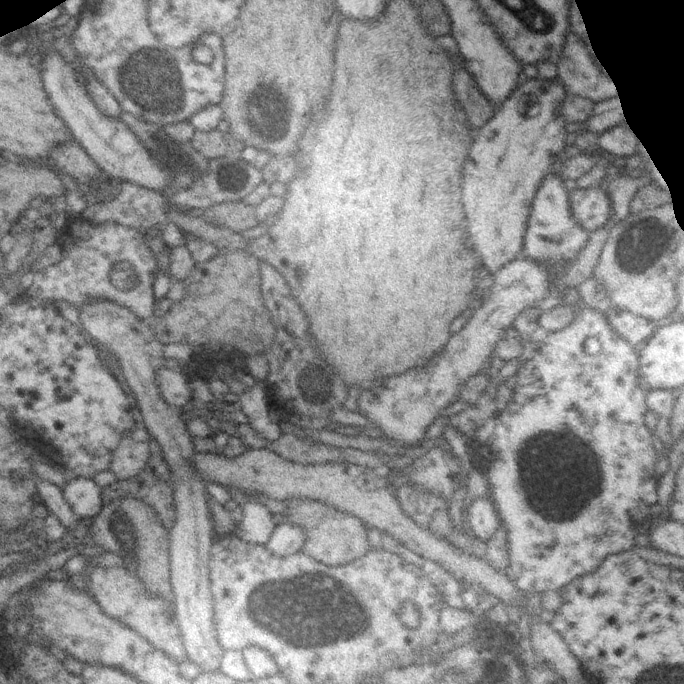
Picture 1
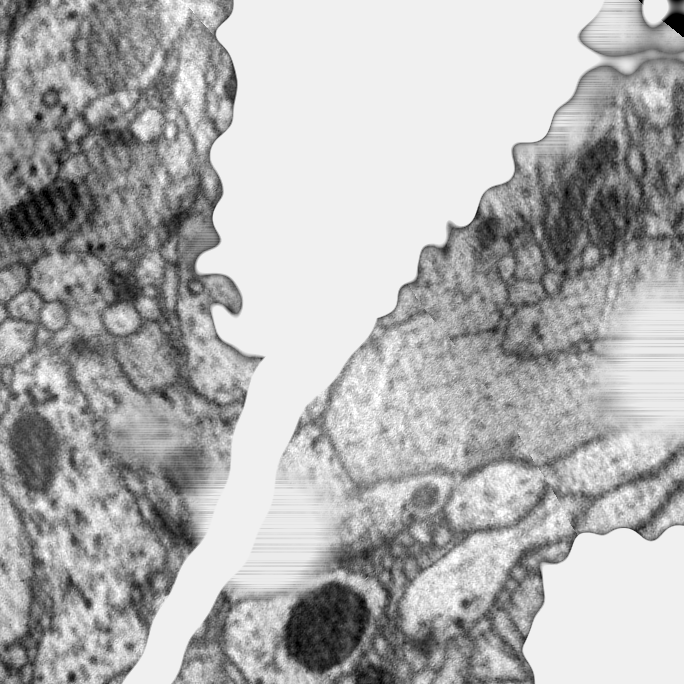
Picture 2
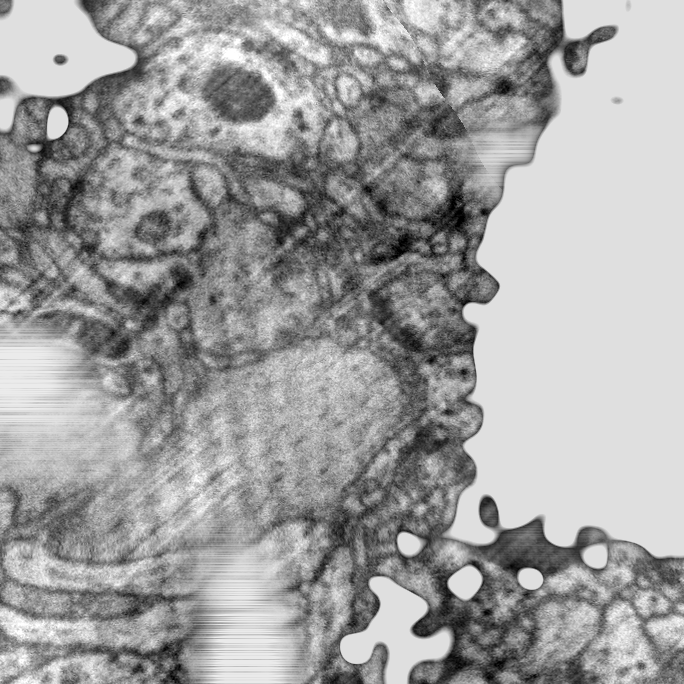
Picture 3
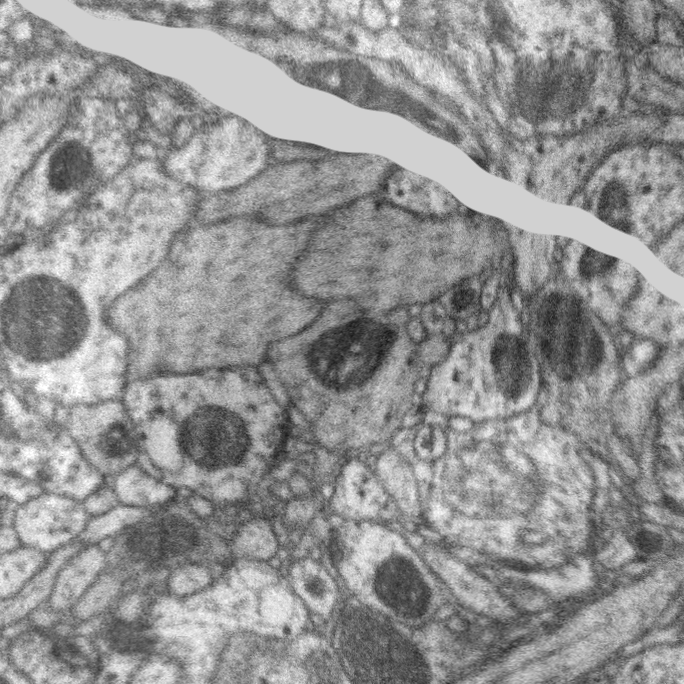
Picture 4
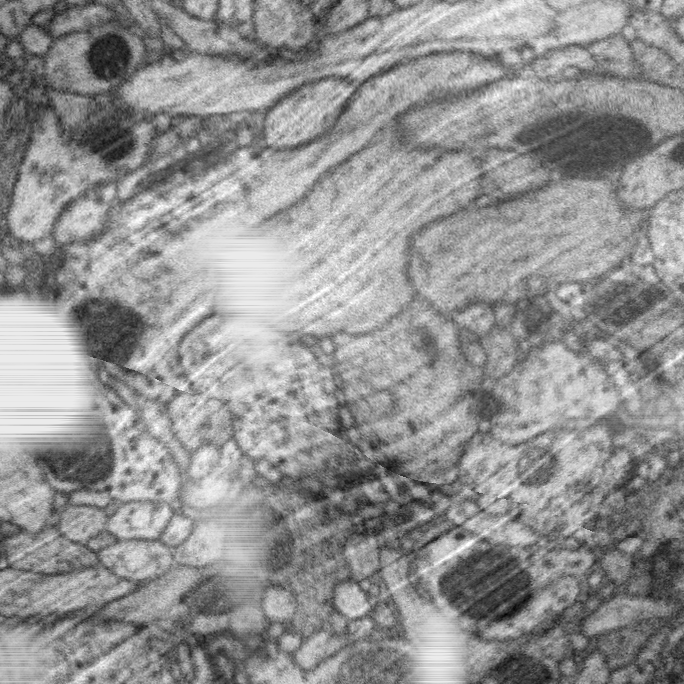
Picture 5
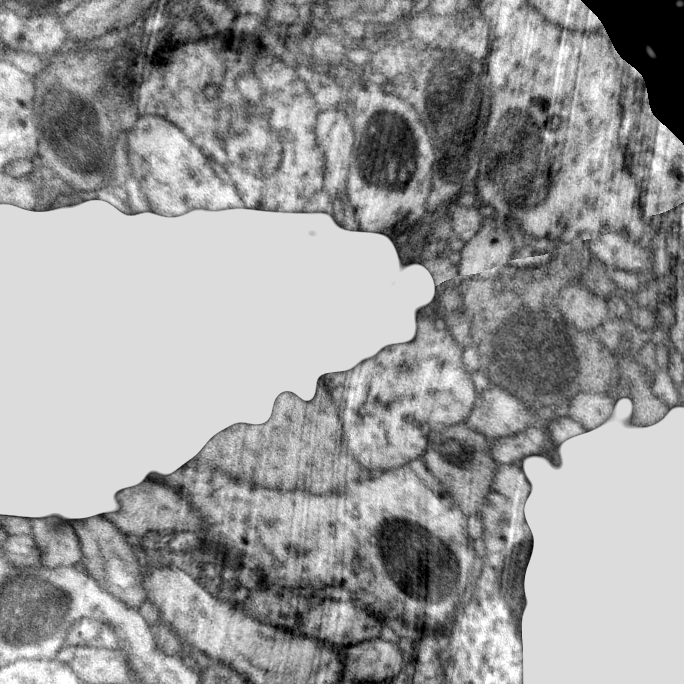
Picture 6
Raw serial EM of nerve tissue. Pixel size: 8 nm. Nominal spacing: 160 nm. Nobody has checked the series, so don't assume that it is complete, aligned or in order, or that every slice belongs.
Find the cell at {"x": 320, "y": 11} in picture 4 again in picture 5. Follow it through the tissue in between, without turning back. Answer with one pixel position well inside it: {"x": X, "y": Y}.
{"x": 280, "y": 21}

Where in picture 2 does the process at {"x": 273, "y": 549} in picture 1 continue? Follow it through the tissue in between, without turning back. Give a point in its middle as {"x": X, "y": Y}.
{"x": 124, "y": 318}

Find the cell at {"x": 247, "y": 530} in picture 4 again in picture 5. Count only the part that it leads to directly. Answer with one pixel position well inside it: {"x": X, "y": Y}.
{"x": 362, "y": 554}

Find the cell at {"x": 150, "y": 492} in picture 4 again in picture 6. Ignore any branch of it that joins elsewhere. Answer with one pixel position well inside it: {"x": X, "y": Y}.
{"x": 498, "y": 412}

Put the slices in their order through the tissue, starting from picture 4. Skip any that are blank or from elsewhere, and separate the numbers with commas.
4, 6, 5, 2, 3, 1

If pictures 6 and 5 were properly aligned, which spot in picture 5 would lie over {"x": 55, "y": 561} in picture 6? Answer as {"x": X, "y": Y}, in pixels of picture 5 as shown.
{"x": 273, "y": 22}

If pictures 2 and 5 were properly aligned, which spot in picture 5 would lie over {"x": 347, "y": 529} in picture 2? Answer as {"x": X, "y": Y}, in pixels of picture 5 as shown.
{"x": 195, "y": 204}

